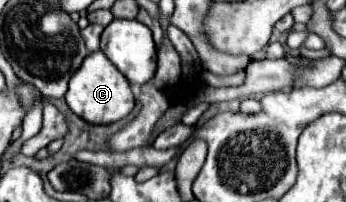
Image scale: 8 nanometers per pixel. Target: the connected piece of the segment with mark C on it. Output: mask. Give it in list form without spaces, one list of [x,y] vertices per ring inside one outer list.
[[[101,51],[89,53],[85,57],[79,71],[75,71],[75,75],[71,77],[69,89],[65,93],[65,101],[75,115],[79,115],[85,121],[95,123],[95,125],[107,125],[107,123],[119,121],[119,119],[127,117],[135,107],[135,99],[133,99],[129,81],[125,79],[123,73],[117,71],[117,67]]]

